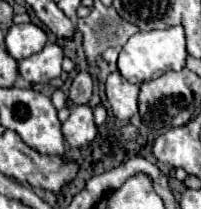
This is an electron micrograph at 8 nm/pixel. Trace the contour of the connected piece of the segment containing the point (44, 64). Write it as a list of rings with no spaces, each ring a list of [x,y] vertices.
[[[46,45],[40,53],[30,55],[18,63],[20,77],[30,83],[48,83],[62,73],[62,47],[60,45]]]

